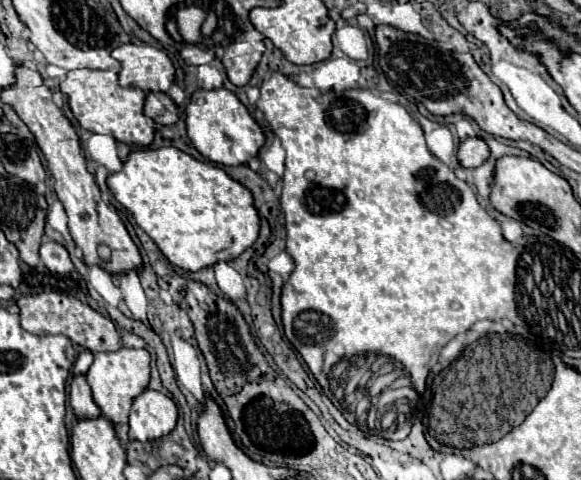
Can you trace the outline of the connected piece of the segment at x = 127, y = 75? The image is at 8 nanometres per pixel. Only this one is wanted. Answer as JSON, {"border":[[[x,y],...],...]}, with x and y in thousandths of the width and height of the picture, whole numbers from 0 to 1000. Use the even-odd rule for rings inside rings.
{"border":[[[215,90],[191,106],[191,115],[208,131],[205,177],[239,181],[246,190],[291,190],[301,144],[291,119],[260,94]]]}

